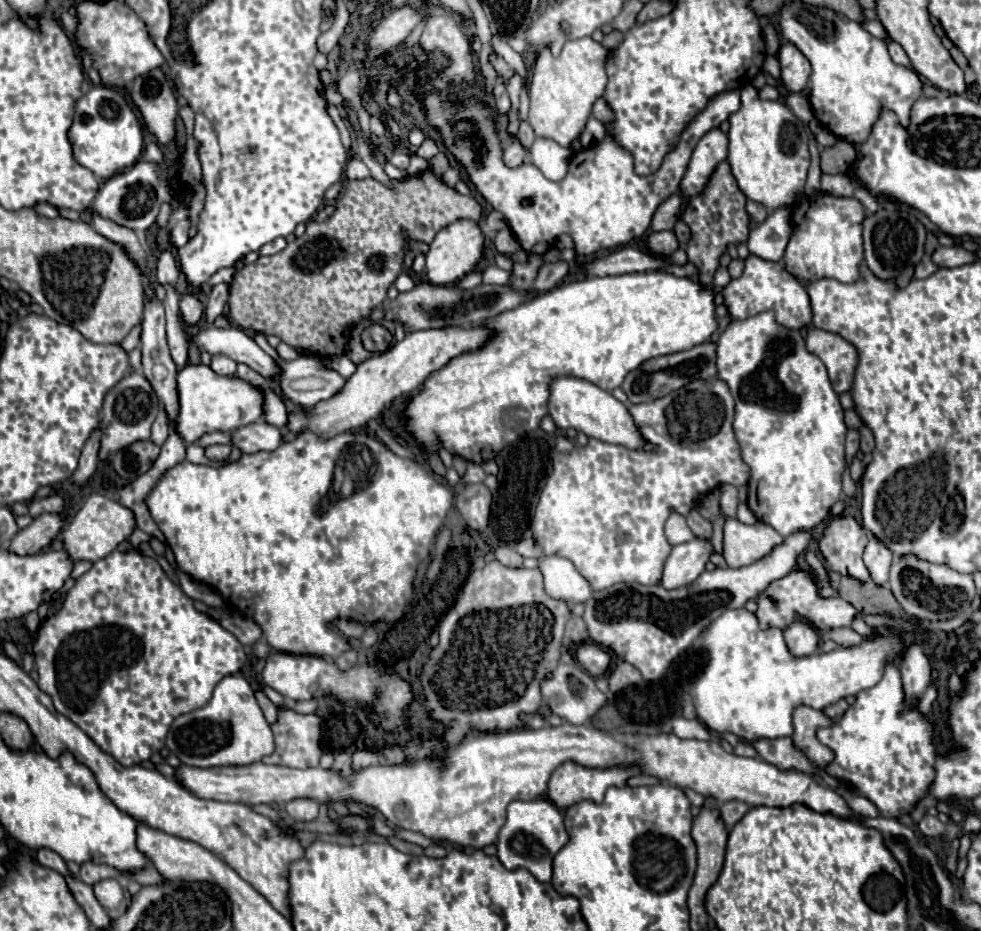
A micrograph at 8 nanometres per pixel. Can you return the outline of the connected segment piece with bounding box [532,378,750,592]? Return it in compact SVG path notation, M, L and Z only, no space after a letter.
M694 380L694 384L686 384L686 388L670 392L650 404L630 406L630 414L642 436L656 444L658 450L636 452L590 438L588 446L576 446L568 454L554 452L554 470L540 494L532 522L532 534L544 554L568 558L590 582L594 592L610 588L618 582L638 582L646 586L658 584L662 566L672 550L664 536L664 522L670 516L670 510L686 516L694 506L694 500L704 494L720 488L722 484L744 486L750 478L750 468L740 458L740 446L732 430L734 398L724 380Z

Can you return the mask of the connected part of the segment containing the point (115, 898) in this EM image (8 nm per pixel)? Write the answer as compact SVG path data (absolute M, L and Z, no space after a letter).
M100 880L98 884L94 884L94 896L98 896L98 902L102 904L102 908L106 908L108 912L116 912L122 900L122 888L118 884L118 880Z

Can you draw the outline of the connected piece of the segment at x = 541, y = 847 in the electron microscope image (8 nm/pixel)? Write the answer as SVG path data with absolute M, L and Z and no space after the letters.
M546 798L522 802L514 800L508 804L508 816L498 832L498 858L508 870L526 868L536 880L550 882L552 878L552 858L556 852L568 842L568 834L564 830L562 812Z

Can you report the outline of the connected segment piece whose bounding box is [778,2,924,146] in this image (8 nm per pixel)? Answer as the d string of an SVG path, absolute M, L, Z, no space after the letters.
M792 2L782 8L780 20L778 20L778 30L780 30L780 36L784 40L792 42L794 46L798 46L800 52L812 64L810 98L808 100L810 100L814 116L828 132L832 132L834 136L840 136L840 140L860 146L866 142L866 136L870 136L872 126L876 124L882 110L896 112L896 116L904 128L906 128L906 124L910 124L910 108L912 108L914 100L920 100L924 96L922 80L912 68L892 62L884 40L874 38L858 22L848 20L846 16L842 16L834 10L808 6L804 2Z

